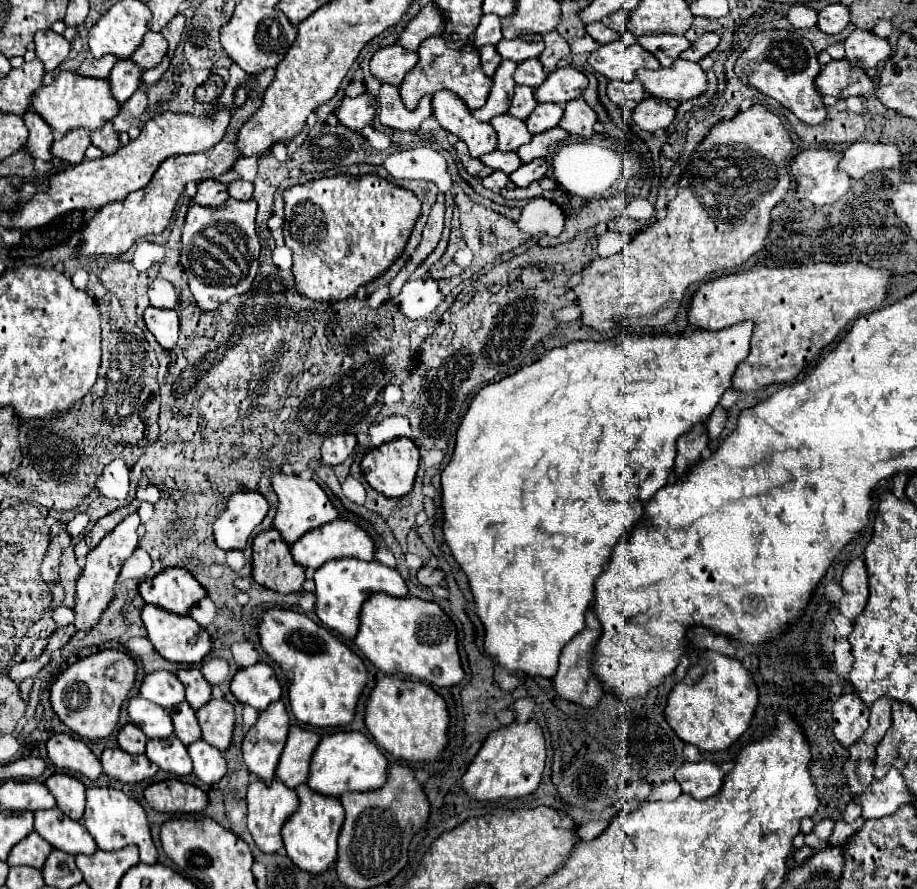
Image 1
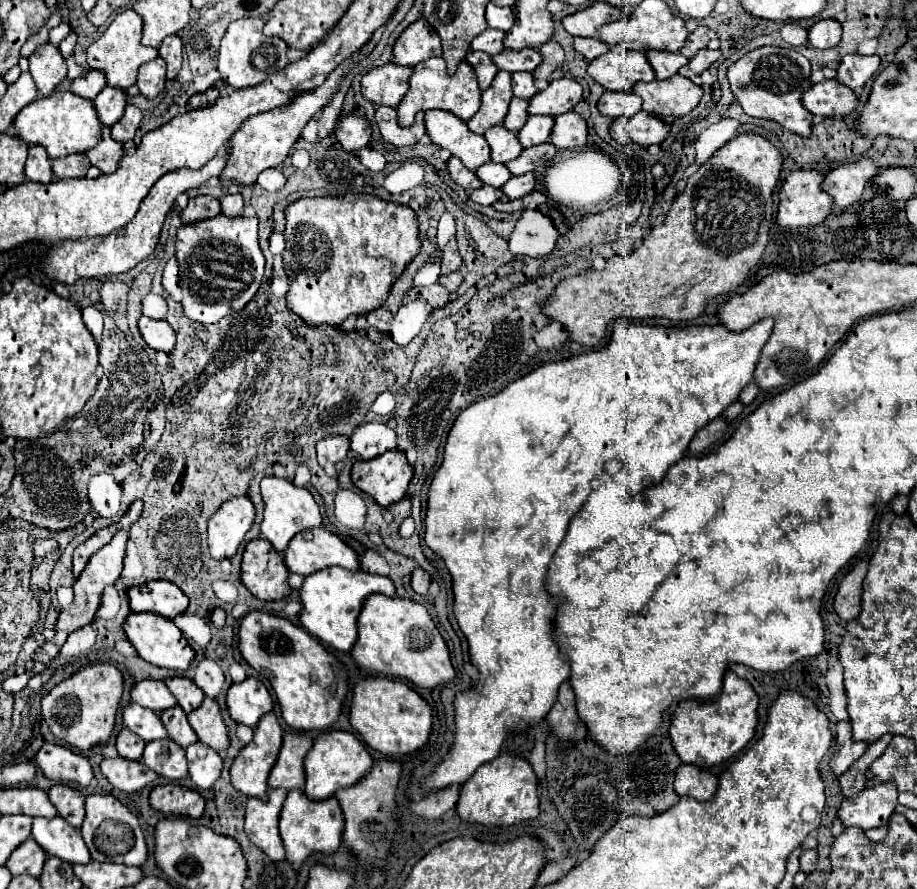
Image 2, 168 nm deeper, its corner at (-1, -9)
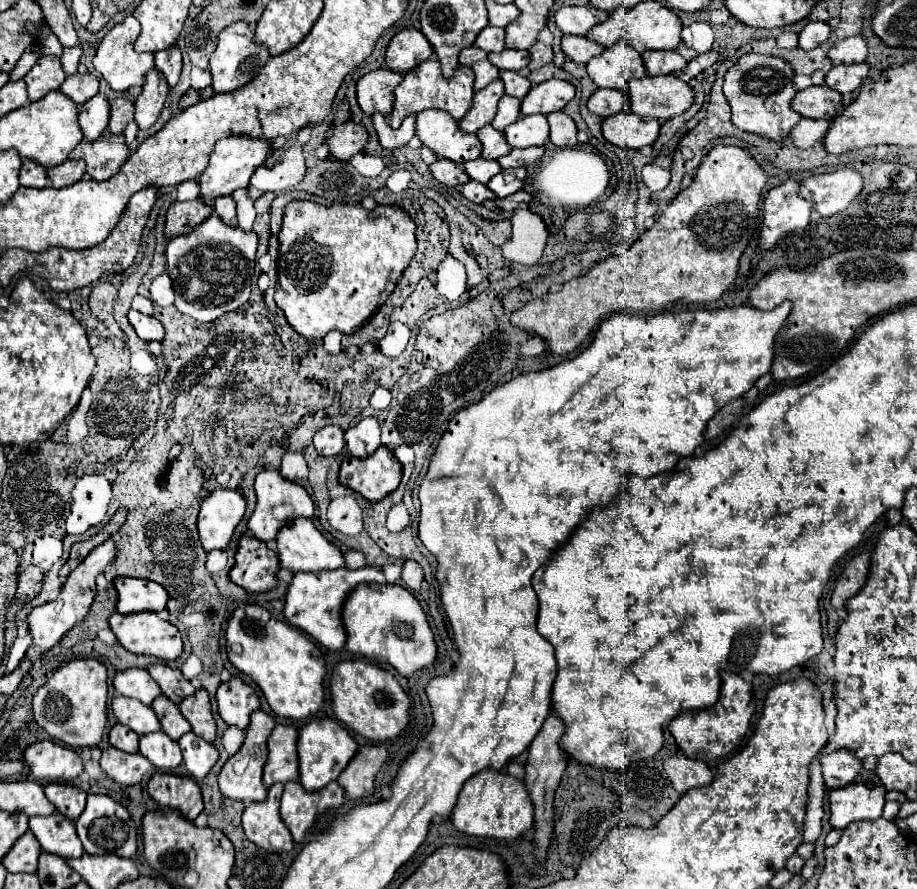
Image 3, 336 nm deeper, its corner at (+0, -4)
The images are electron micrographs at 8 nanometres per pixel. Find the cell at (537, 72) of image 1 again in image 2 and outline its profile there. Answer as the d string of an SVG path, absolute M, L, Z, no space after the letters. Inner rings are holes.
M530 72L512 74L512 90L516 98L524 98L524 100L530 100L538 92L534 86L534 76Z

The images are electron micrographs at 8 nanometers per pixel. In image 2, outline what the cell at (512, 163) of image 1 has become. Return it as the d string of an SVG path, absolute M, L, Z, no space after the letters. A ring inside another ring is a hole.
M486 162L486 164L482 164L482 166L476 170L476 176L478 176L484 184L490 184L490 186L494 186L494 188L502 188L502 186L512 178L512 172L506 170L504 164Z

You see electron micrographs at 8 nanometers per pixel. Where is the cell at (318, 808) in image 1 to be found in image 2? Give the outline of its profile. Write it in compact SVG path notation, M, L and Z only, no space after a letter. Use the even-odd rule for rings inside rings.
M290 790L280 814L280 836L286 848L286 860L292 864L294 870L302 866L302 862L320 852L320 854L334 854L340 848L344 828L342 808L336 798L328 800L308 800L302 790Z

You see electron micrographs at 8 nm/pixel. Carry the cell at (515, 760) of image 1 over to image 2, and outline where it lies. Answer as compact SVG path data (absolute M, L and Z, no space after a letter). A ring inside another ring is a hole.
M508 752L482 764L460 790L456 810L466 822L480 822L490 826L508 826L538 816L538 778L530 762Z

